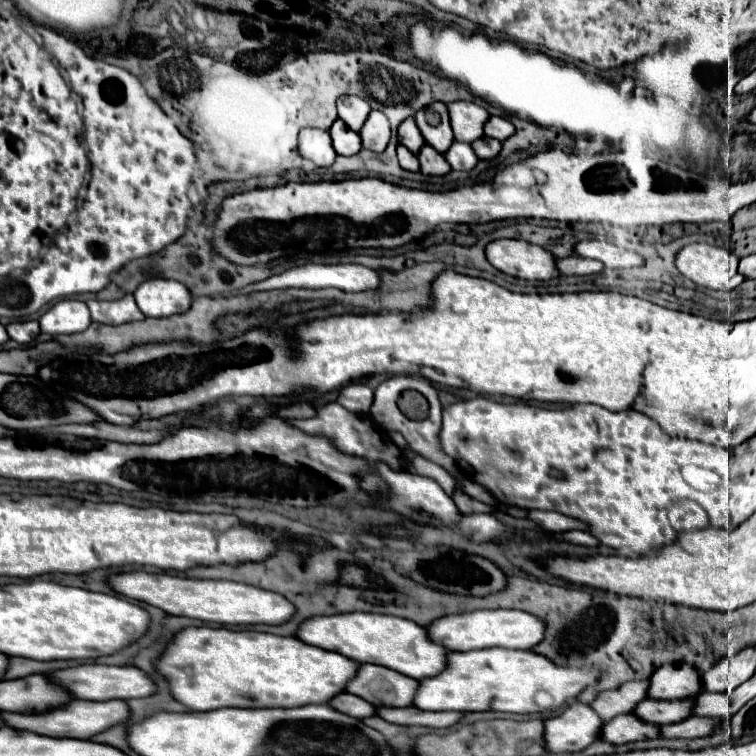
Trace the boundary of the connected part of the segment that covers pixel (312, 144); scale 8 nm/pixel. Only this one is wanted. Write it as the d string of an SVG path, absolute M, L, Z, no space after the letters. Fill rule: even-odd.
M302 128L298 134L298 152L302 158L312 160L318 168L328 168L336 160L330 134L318 128Z

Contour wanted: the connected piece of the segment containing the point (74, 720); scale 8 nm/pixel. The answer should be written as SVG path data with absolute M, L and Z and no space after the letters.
M74 700L72 704L68 704L68 708L58 708L54 712L46 712L46 714L38 714L38 716L4 712L4 720L12 728L30 730L30 732L54 736L54 738L80 738L80 740L90 740L92 736L96 736L96 734L100 734L100 732L104 732L116 724L128 722L130 718L132 718L132 712L124 700L108 700L108 702Z

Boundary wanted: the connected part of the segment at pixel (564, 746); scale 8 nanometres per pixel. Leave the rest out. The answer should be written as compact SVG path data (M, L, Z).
M572 704L560 716L544 722L544 744L552 754L580 752L590 746L602 728L602 720L588 704Z

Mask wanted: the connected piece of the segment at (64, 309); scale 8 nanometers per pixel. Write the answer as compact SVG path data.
M60 300L40 318L40 330L46 334L74 334L90 326L88 306L80 300Z

